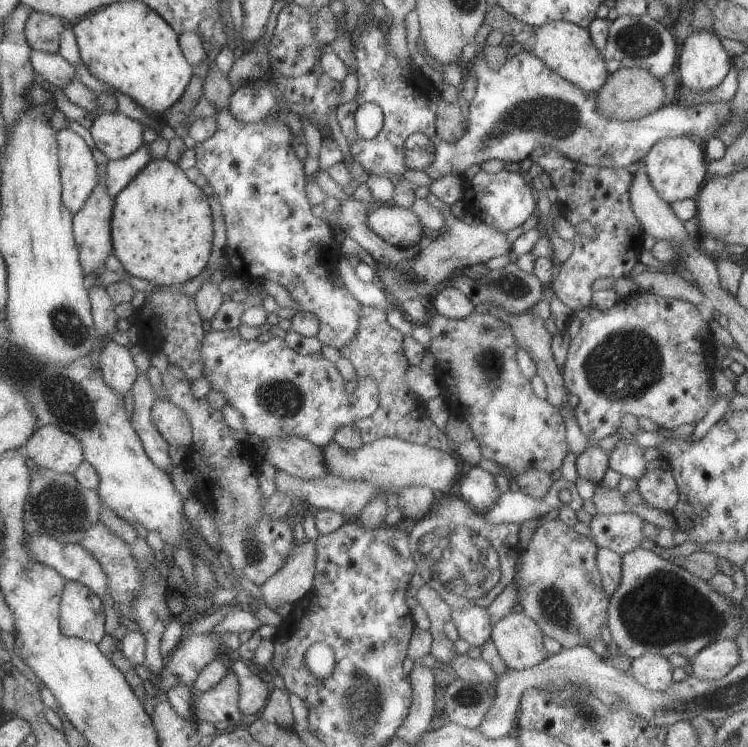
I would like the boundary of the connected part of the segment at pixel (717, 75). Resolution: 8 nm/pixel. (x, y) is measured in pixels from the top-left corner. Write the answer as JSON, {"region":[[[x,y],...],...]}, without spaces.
{"region":[[[691,30],[682,37],[683,48],[677,60],[680,84],[694,93],[716,87],[732,67],[719,37],[708,30]]]}

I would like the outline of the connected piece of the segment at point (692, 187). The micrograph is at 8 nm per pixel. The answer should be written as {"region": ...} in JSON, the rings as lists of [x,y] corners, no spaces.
{"region":[[[688,135],[657,140],[644,154],[643,162],[646,175],[657,196],[668,205],[675,201],[693,198],[699,192],[707,170],[707,158],[702,143]]]}

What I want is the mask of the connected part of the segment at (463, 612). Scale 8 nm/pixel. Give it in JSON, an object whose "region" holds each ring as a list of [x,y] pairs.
{"region":[[[471,605],[453,609],[452,621],[459,631],[459,636],[471,646],[482,648],[482,644],[492,638],[493,624],[485,607]]]}

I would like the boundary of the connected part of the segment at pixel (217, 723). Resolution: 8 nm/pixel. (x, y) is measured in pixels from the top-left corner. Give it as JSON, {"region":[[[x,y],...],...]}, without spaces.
{"region":[[[231,670],[217,686],[207,692],[195,693],[195,721],[208,722],[215,728],[227,730],[241,722],[244,712],[240,707],[240,678]]]}

